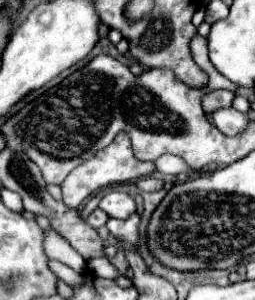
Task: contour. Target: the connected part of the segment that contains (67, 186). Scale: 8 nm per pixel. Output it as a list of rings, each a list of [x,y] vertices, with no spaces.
[[[118,133],[114,137],[114,141],[104,149],[104,151],[98,151],[90,161],[86,161],[84,165],[78,165],[68,177],[66,181],[62,183],[62,195],[64,195],[64,203],[68,207],[80,207],[82,201],[94,193],[96,189],[100,187],[106,187],[106,185],[114,185],[114,183],[126,183],[126,181],[132,181],[132,179],[140,179],[140,177],[146,177],[146,175],[152,175],[156,171],[156,165],[154,163],[142,163],[142,161],[136,161],[136,157],[132,155],[132,147],[130,147],[130,137],[126,133]]]

